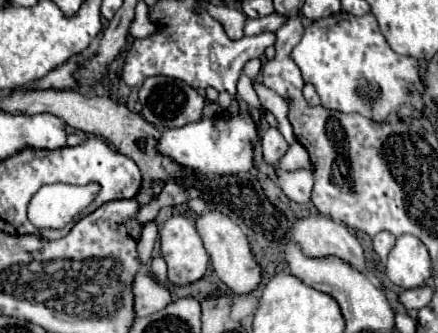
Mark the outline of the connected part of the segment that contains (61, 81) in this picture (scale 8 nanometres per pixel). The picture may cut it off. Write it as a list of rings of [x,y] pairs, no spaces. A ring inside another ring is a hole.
[[[83,55],[71,57],[65,65],[53,69],[45,77],[41,77],[39,81],[29,83],[29,87],[33,87],[33,89],[47,89],[47,87],[53,87],[53,89],[75,89],[77,81],[73,79],[73,71],[77,71],[77,67],[79,67],[79,63],[83,59],[85,59]]]

